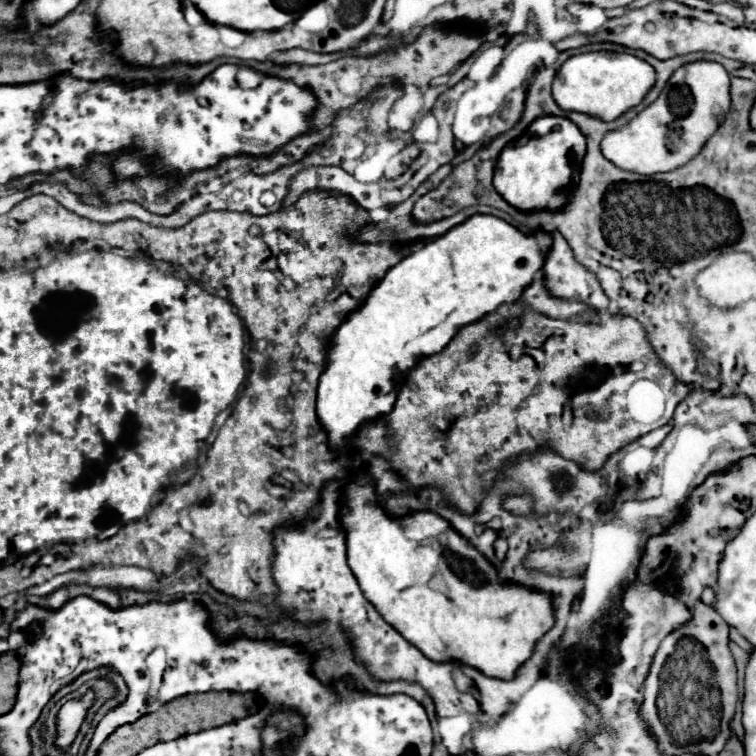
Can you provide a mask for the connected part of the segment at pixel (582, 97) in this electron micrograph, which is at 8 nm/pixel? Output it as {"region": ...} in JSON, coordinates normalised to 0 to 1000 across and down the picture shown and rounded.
{"region":[[[776,69],[755,74],[734,101],[731,130],[747,148],[779,151],[795,161],[811,161],[829,146],[845,140],[858,119],[866,114],[866,93],[853,79],[835,71],[813,69]]]}

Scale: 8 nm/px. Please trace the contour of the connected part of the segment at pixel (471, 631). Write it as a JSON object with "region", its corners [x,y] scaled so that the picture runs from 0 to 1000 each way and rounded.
{"region":[[[470,624],[470,635],[451,646],[448,667],[448,690],[459,709],[462,749],[483,791],[499,804],[499,810],[565,870],[575,876],[602,873],[639,889],[642,894],[679,899],[687,881],[705,868],[708,852],[734,825],[729,786],[663,767],[655,749],[575,677],[544,677],[533,685],[520,685],[501,667],[496,632],[488,627]]]}

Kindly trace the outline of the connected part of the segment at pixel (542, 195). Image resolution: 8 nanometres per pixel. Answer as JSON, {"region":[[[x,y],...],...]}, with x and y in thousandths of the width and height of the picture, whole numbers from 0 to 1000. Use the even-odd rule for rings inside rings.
{"region":[[[739,153],[710,156],[700,167],[700,172],[705,172],[705,177],[694,190],[668,193],[665,201],[660,204],[652,246],[679,275],[684,275],[689,280],[708,280],[708,278],[739,280],[753,270],[753,259],[763,249],[763,233],[761,233],[758,220],[769,220],[774,201],[776,201],[776,183],[769,177],[769,172],[753,156],[739,156]]]}

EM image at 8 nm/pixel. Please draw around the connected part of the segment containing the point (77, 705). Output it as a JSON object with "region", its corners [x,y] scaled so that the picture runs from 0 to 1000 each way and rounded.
{"region":[[[118,910],[107,923],[91,926],[81,934],[81,939],[75,942],[75,976],[73,976],[73,987],[81,995],[89,995],[89,989],[94,989],[94,984],[99,981],[112,950],[115,950],[115,939],[123,934],[126,929],[126,913]]]}

